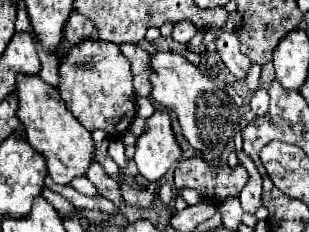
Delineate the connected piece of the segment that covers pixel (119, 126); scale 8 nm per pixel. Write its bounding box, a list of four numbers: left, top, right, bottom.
[60,40,136,140]

